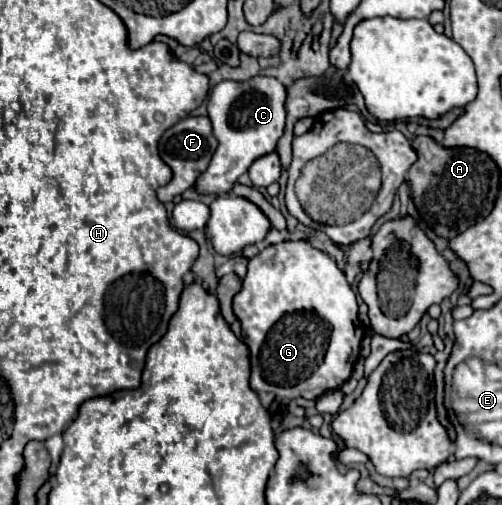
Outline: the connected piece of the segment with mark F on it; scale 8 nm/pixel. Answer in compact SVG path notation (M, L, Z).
M201 115L199 117L187 117L183 121L175 123L173 127L169 127L159 141L159 155L171 167L173 179L165 187L157 189L159 201L161 203L173 201L175 195L181 195L187 189L193 189L199 175L205 173L205 169L209 167L209 161L211 161L215 149L217 149L217 139L213 135L213 127L211 127L209 117L201 117Z

